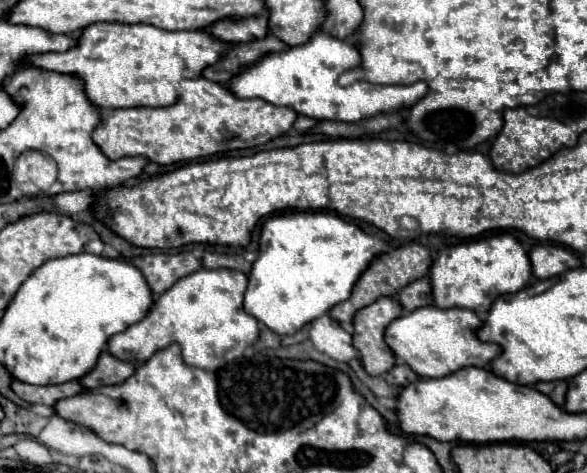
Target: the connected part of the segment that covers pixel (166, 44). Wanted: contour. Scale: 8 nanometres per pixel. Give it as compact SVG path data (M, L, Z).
M99 22L99 24L89 24L87 28L81 30L75 48L69 48L67 52L45 52L43 56L25 56L23 58L23 64L35 66L35 68L41 68L41 70L47 70L47 72L57 72L57 74L75 74L77 78L83 80L85 94L91 100L91 104L95 104L97 108L103 108L103 110L111 110L111 108L133 108L133 106L167 106L167 104L173 104L175 102L175 88L179 86L179 80L181 78L185 78L185 76L197 78L199 76L199 68L203 68L203 64L211 64L211 60L215 60L215 56L219 56L219 44L225 44L225 42L211 40L211 36L207 36L207 32L203 32L203 30L169 32L169 30L161 30L161 28L149 26L149 24L115 24L115 22L111 24L111 22Z

